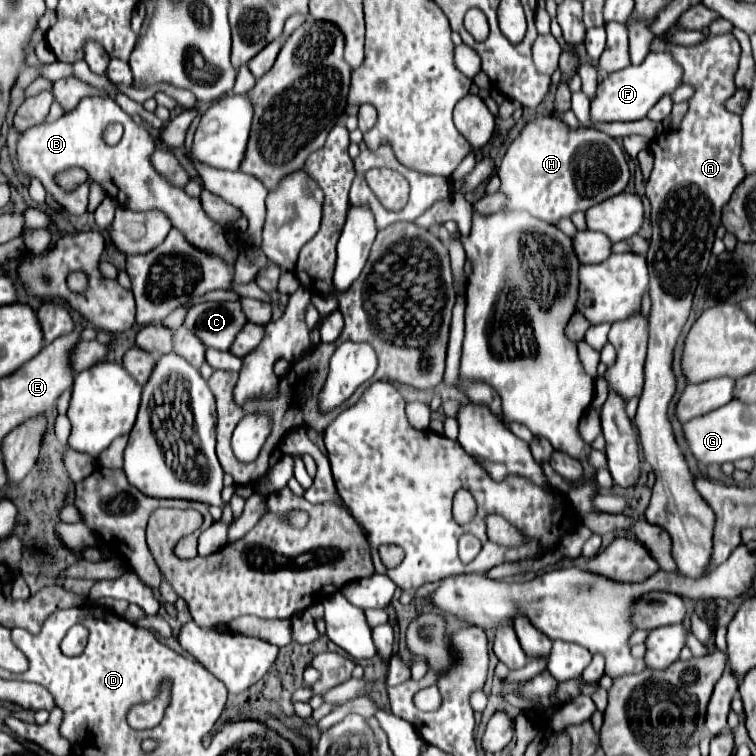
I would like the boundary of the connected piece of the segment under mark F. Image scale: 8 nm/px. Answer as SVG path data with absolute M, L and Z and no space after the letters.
M650 52L644 64L628 66L620 72L612 72L598 84L596 96L590 100L590 120L596 124L640 120L658 102L658 98L672 94L680 84L682 84L682 70L678 68L678 64L674 64L672 56L666 52L660 54Z

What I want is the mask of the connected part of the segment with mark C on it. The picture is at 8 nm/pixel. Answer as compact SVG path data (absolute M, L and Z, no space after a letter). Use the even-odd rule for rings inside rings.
M204 302L188 308L184 326L192 330L206 348L230 350L234 336L246 324L238 302Z

